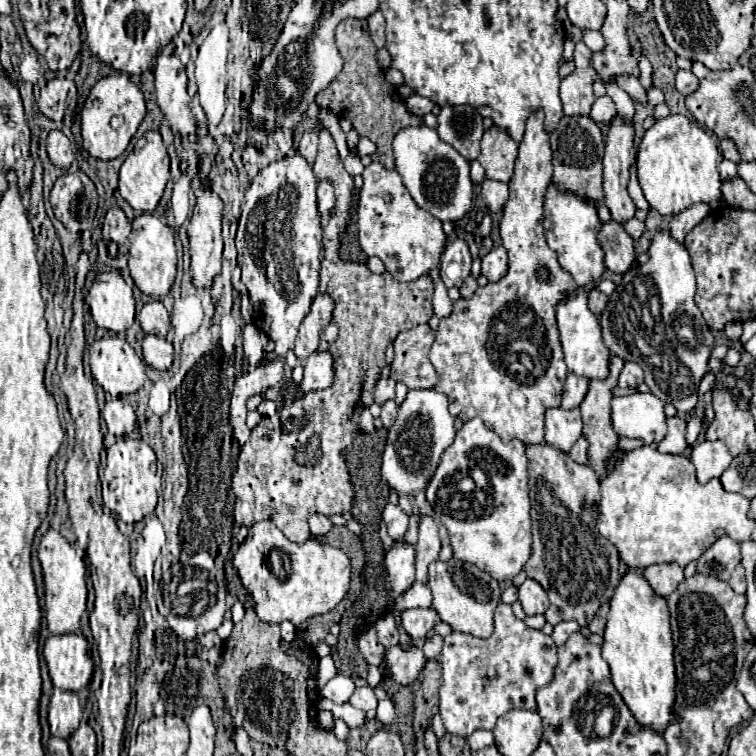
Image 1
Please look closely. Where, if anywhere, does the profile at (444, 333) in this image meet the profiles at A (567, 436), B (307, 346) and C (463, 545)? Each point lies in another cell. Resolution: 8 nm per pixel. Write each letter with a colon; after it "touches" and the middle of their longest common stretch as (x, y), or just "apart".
A: touches (544, 419)
B: apart
C: touches (494, 431)

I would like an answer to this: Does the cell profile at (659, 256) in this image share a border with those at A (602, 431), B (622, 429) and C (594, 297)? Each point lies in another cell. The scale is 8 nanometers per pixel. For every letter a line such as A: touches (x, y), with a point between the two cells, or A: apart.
A: touches (618, 356)
B: touches (657, 397)
C: touches (605, 308)

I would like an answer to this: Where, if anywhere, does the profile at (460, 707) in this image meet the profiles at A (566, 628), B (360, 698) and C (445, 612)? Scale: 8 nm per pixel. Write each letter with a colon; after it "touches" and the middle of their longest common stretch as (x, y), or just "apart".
A: touches (553, 640)
B: apart
C: touches (474, 635)

